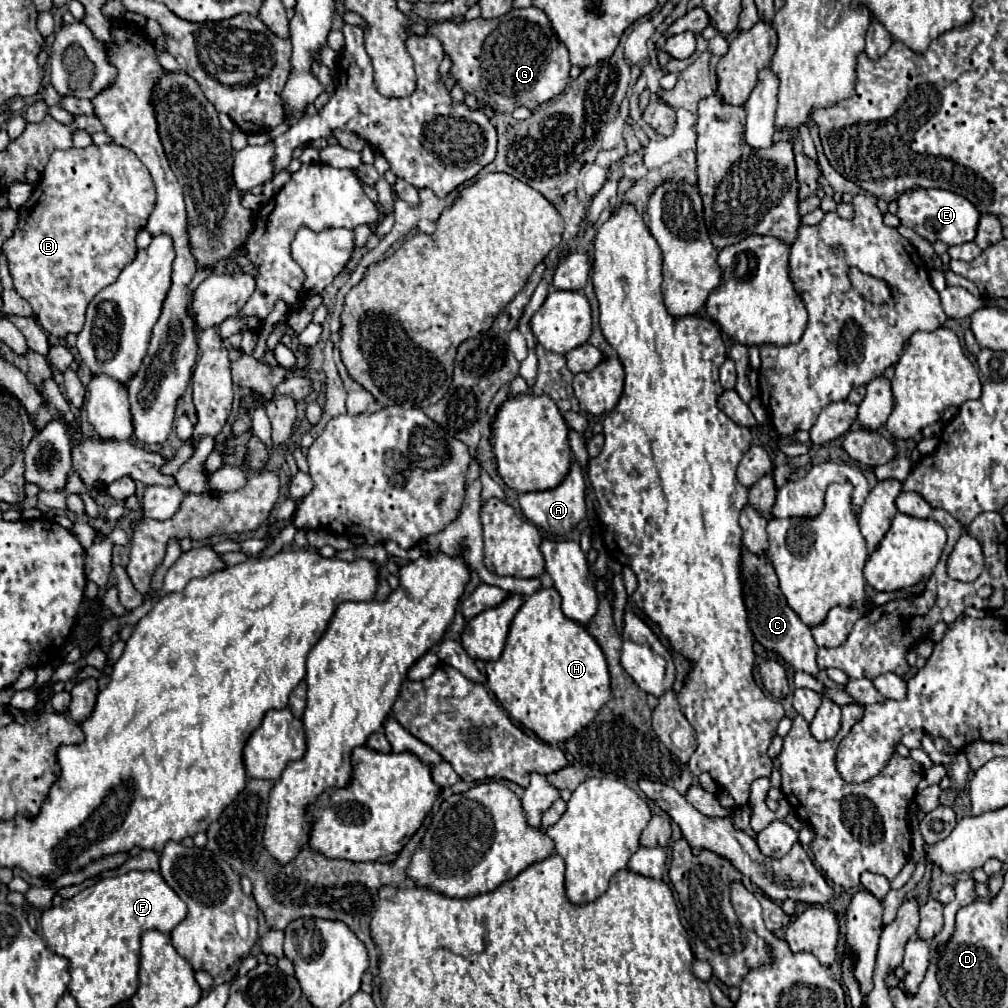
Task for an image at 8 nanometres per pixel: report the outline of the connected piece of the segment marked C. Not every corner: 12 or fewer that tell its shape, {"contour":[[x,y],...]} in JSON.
{"contour":[[742,550],[754,638],[818,678],[818,646],[768,556]]}

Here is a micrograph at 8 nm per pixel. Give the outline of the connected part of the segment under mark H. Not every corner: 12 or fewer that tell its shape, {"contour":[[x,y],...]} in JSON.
{"contour":[[554,588],[526,598],[500,660],[504,710],[566,742],[612,698],[608,664]]}

